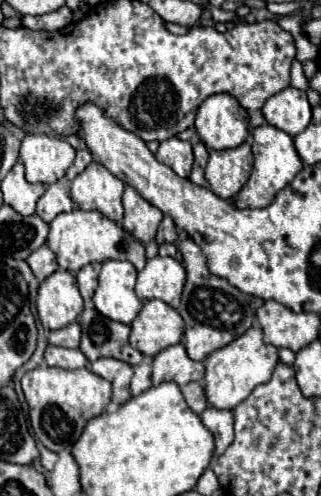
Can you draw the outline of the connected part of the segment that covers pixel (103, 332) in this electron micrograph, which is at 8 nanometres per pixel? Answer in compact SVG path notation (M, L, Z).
M87 306L81 316L81 344L79 350L87 356L89 362L109 356L123 360L131 366L143 362L143 354L129 346L129 332L127 324L115 322L103 314L99 314L93 306Z

